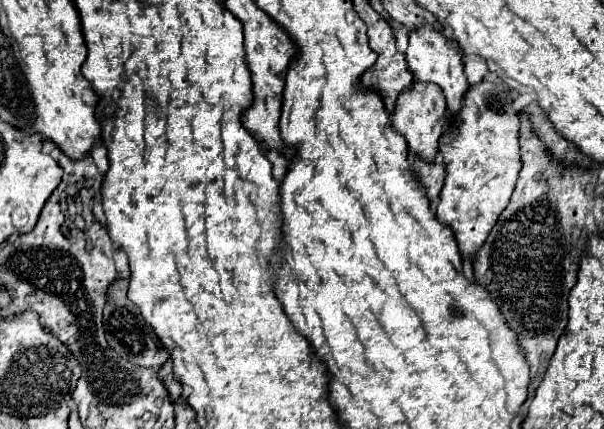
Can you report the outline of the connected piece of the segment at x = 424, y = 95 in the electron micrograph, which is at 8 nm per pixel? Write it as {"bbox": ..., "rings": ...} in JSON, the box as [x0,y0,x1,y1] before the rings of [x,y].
{"bbox":[393,81,447,161],"rings":[[[415,81],[411,89],[407,89],[399,99],[397,99],[397,109],[395,109],[395,119],[393,127],[405,137],[407,147],[413,155],[417,155],[423,161],[435,161],[437,155],[437,141],[443,133],[447,121],[445,113],[445,97],[441,97],[439,89],[433,89],[433,85],[421,85],[421,81]]]}

